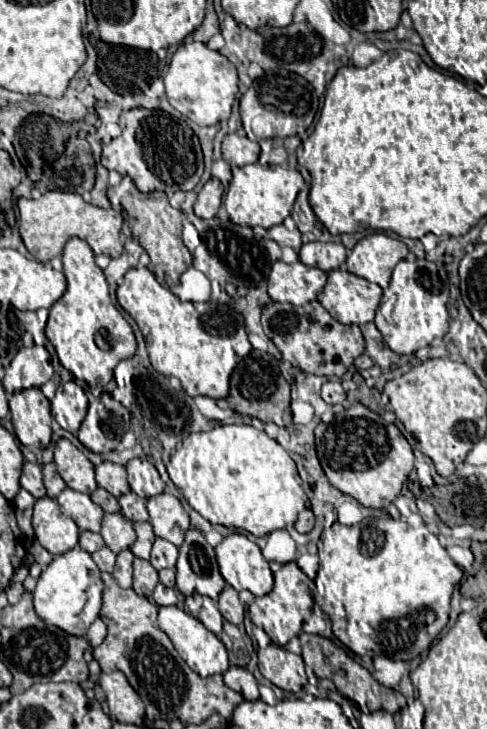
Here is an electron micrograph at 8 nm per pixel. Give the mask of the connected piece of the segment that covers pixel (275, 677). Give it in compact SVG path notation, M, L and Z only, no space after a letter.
M275 644L259 650L259 672L277 688L287 692L299 692L307 684L303 658L287 652Z

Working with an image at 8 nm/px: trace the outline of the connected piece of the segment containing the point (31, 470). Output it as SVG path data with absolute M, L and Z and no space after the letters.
M25 462L23 472L21 472L21 486L33 498L43 498L45 496L45 484L43 484L43 474L41 474L41 466L39 464Z

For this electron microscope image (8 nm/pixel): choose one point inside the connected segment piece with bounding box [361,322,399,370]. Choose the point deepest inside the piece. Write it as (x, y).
(375, 347)

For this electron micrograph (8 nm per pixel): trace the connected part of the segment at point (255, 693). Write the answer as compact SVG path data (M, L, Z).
M231 666L225 674L225 684L233 690L237 690L239 694L243 694L245 700L259 700L259 690L257 690L257 680L255 676L239 666Z

